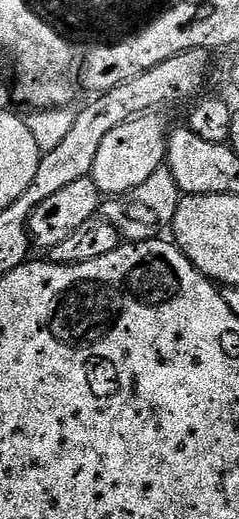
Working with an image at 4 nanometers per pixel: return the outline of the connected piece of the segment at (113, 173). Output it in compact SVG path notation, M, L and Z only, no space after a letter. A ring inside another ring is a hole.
M148 112L133 116L125 124L113 128L113 132L109 132L109 136L105 136L105 140L101 140L101 144L94 147L95 159L91 162L89 176L97 184L100 195L128 194L133 188L137 188L137 184L145 184L145 180L149 180L149 176L153 176L153 172L157 172L164 165L167 156L169 126L166 126L157 115L158 113Z

